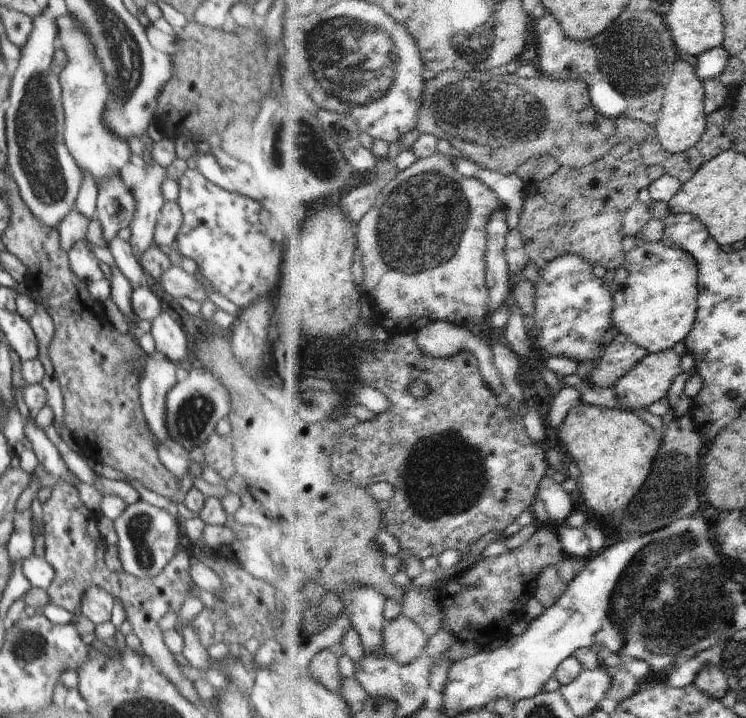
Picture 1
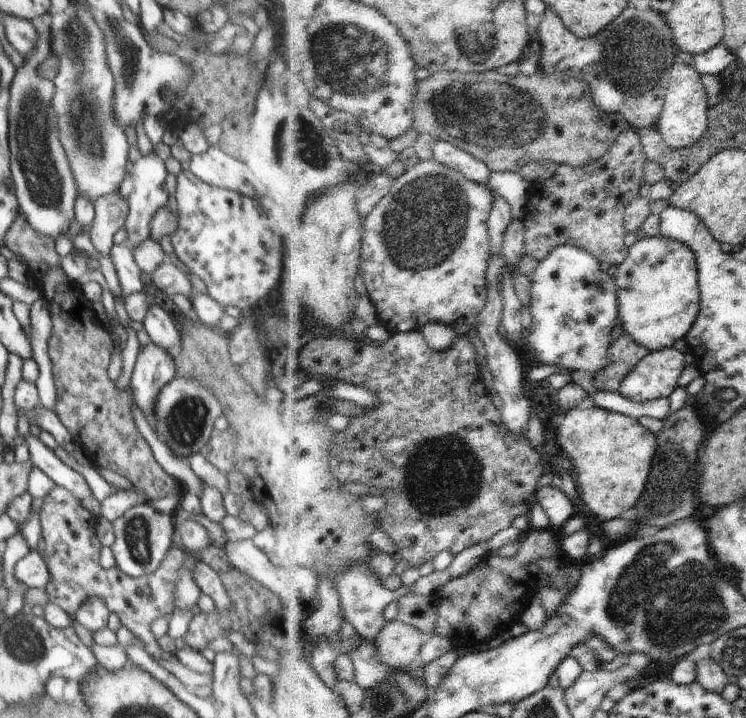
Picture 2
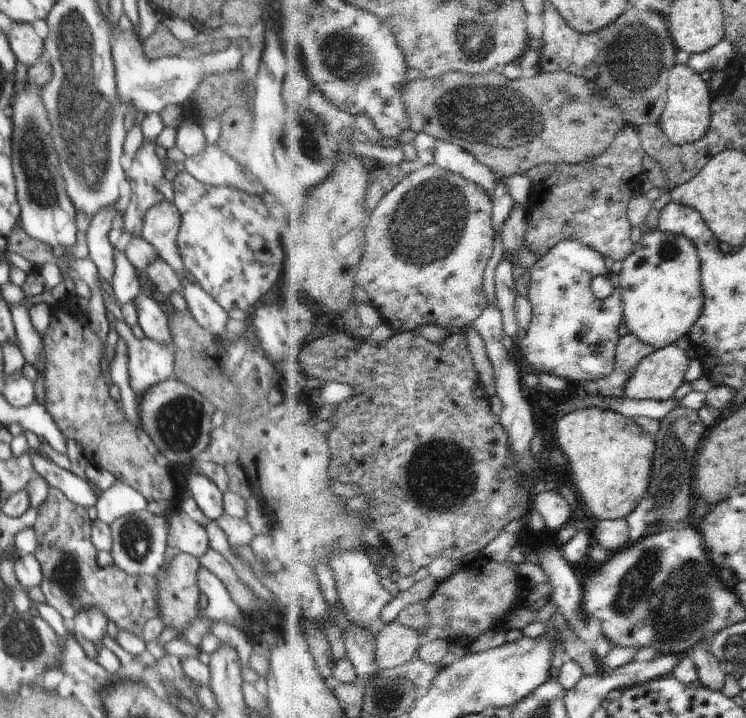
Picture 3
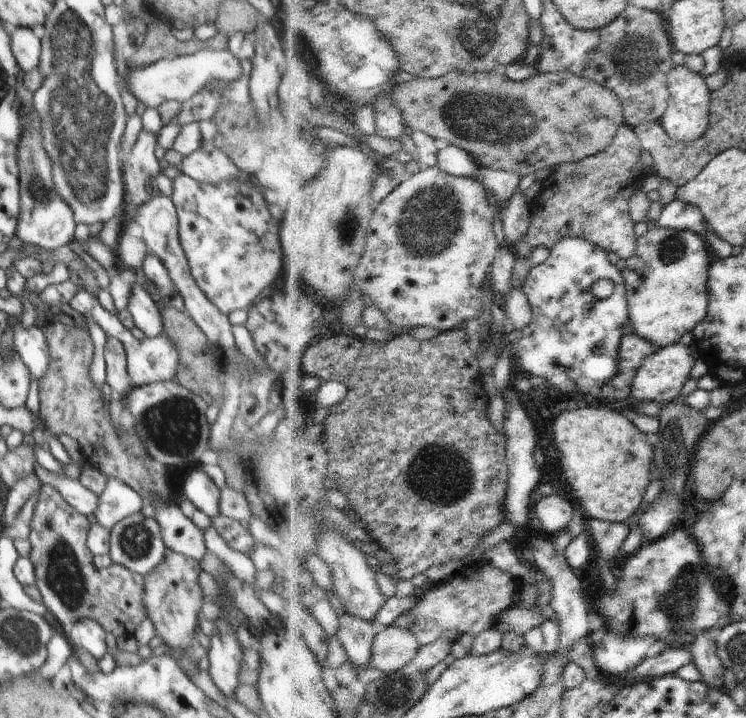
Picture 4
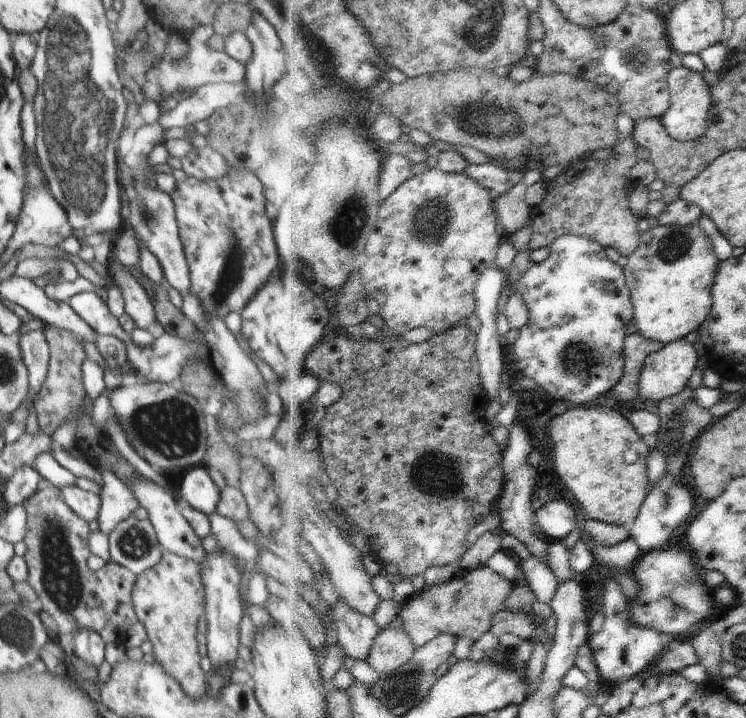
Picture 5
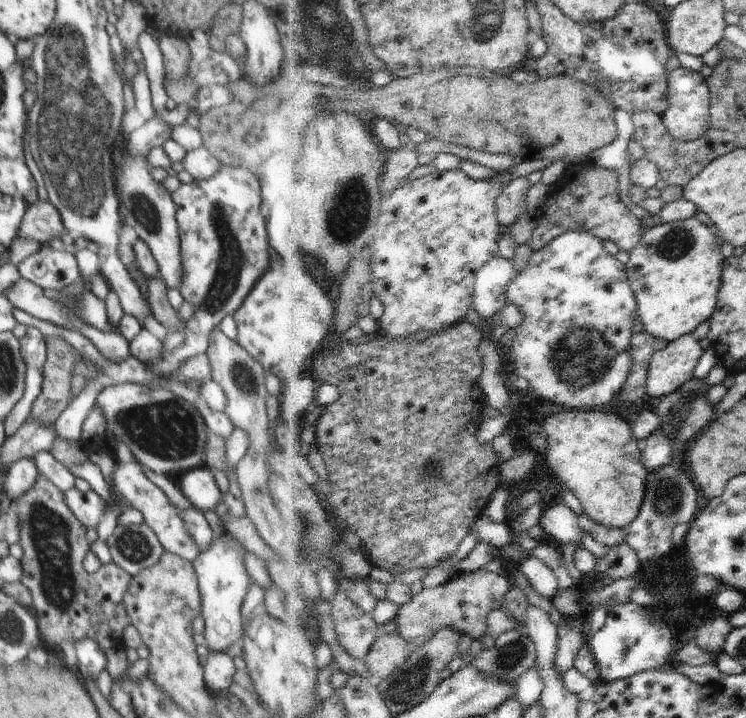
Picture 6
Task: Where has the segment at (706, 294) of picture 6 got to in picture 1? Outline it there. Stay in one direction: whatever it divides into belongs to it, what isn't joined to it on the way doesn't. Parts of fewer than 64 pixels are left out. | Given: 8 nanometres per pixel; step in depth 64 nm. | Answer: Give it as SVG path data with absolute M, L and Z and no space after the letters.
M660 241L636 247L626 258L611 283L615 306L614 333L628 336L629 340L651 353L671 351L684 342L697 324L701 308L700 274L698 261L690 251L671 247Z

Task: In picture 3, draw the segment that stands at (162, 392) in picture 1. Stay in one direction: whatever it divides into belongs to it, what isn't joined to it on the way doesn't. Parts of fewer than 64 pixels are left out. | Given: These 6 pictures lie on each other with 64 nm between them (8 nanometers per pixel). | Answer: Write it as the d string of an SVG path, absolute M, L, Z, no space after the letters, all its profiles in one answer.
M117 321L116 331L128 348L129 383L138 397L150 387L174 377L174 346L146 337L136 339L126 322Z

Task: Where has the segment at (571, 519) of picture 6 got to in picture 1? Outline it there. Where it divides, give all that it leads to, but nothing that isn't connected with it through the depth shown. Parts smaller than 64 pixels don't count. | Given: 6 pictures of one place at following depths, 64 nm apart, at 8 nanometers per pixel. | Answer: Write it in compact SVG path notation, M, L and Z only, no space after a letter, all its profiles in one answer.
M546 475L543 478L537 498L546 504L551 524L556 527L566 523L567 518L574 512L572 496L552 476Z

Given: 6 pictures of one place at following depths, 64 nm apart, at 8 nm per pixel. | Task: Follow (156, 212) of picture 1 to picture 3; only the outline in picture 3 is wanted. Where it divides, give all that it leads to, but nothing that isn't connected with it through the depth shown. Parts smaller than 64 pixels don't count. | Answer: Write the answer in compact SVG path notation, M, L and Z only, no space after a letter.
M143 140L133 159L126 159L125 178L130 182L132 194L130 204L123 214L125 232L134 237L141 236L145 213L165 200L156 188L164 179L164 163L155 152L155 143Z

